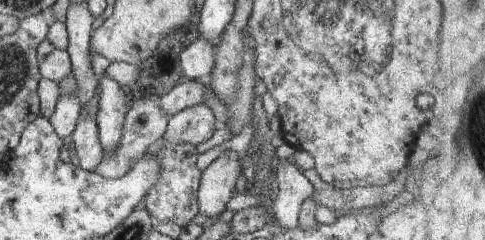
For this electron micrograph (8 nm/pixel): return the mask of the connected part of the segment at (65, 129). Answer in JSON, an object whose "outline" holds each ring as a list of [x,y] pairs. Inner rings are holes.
{"outline":[[[64,93],[59,96],[49,121],[60,138],[66,140],[75,131],[81,108],[82,104],[76,95]]]}

